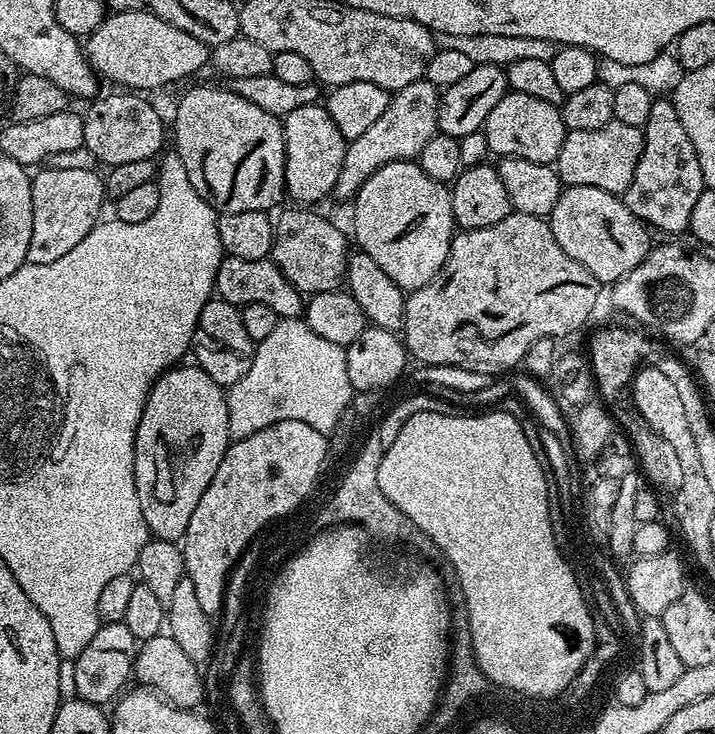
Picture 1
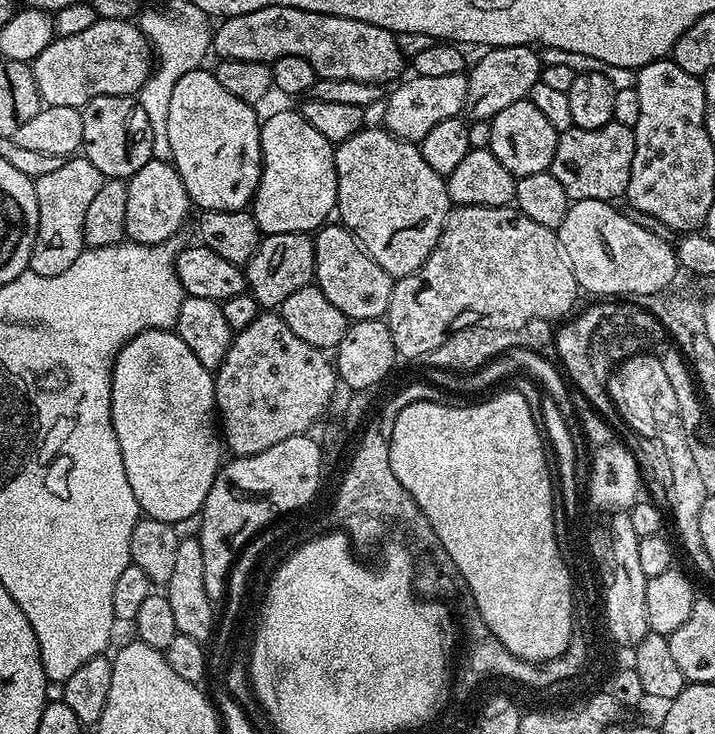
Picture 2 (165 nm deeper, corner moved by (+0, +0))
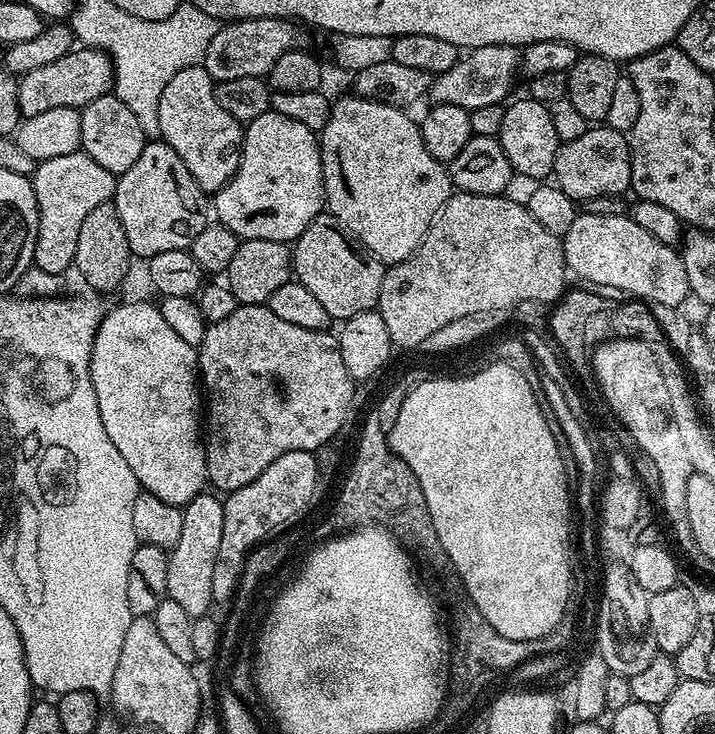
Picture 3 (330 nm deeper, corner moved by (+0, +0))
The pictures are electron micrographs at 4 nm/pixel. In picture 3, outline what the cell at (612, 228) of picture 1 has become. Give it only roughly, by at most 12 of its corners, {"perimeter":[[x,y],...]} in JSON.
{"perimeter":[[581,211],[573,277],[649,305],[689,299],[680,252],[624,216]]}

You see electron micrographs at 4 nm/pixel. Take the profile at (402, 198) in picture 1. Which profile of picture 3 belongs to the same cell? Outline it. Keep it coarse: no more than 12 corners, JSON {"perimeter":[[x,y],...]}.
{"perimeter":[[405,109],[318,133],[327,211],[388,266],[454,191]]}

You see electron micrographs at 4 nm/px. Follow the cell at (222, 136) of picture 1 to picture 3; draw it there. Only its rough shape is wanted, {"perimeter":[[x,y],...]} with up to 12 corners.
{"perimeter":[[200,64],[158,102],[159,139],[209,194],[240,165],[244,128]]}

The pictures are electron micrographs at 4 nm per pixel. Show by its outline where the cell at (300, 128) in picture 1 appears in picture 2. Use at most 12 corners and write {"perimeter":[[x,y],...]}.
{"perimeter":[[298,110],[260,126],[264,236],[336,212],[335,147]]}

